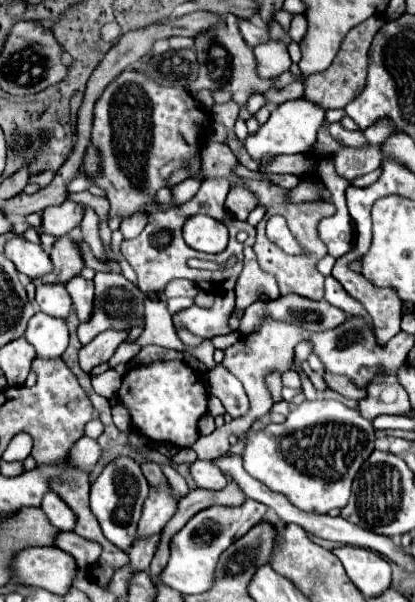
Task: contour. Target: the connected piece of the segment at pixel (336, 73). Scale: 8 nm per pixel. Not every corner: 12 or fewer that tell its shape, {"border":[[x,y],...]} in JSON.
{"border":[[373,16],[343,40],[333,64],[305,78],[303,98],[345,108],[363,88],[367,50],[387,20]]}

